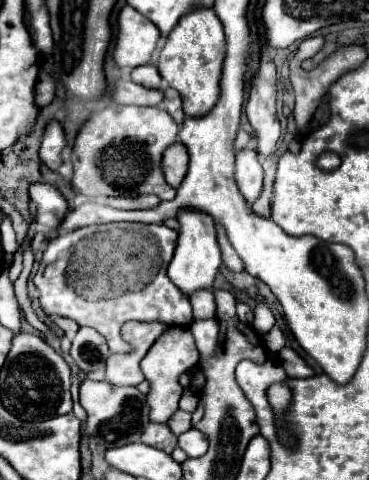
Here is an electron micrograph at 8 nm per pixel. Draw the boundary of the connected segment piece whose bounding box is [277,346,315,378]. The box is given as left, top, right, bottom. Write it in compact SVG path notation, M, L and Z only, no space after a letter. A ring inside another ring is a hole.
M281 348L279 354L277 354L281 366L285 368L285 372L293 378L307 378L307 376L313 376L313 368L293 350L293 348Z

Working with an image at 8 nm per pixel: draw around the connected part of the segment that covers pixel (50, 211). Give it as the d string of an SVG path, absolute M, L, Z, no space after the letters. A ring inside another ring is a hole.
M39 182L31 186L29 194L31 200L37 204L37 222L51 230L57 230L67 214L65 198L53 186Z

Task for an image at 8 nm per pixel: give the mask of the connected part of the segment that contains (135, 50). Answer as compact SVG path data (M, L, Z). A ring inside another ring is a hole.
M125 6L119 12L119 34L113 58L121 68L137 68L153 64L153 52L159 44L159 30L151 20L143 18L135 8Z

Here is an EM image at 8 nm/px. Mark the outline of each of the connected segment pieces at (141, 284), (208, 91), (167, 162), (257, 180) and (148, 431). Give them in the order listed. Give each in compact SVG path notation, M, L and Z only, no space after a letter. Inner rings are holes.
M117 222L117 224L87 226L67 234L63 232L49 242L47 250L43 252L39 272L33 278L35 286L41 292L39 298L41 308L49 316L73 318L79 326L91 326L99 330L99 334L105 336L113 352L123 352L119 330L129 320L139 320L139 322L159 320L169 326L189 326L193 320L189 298L167 276L167 266L173 256L175 242L177 242L177 232L163 224Z
M199 8L183 14L159 52L159 74L167 86L181 94L185 116L197 116L211 110L219 98L219 78L225 58L223 26L213 8Z
M173 142L173 144L163 152L163 160L161 160L163 176L165 176L165 180L167 180L173 188L177 188L179 182L185 178L185 174L187 174L187 162L189 162L187 148L185 148L181 142Z
M241 150L237 152L237 162L235 162L235 182L247 204L253 204L263 186L263 170L259 164L259 154L257 150Z
M149 422L147 428L141 434L141 442L149 444L153 448L159 448L159 450L163 450L167 454L171 454L173 448L177 446L177 436L165 424Z

